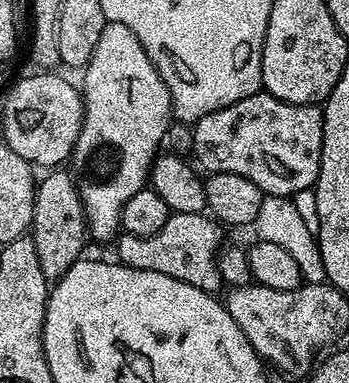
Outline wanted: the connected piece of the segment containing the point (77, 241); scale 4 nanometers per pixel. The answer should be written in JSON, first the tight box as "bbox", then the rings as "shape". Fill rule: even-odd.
{"bbox":[28,167,88,283],"shape":[[[58,167],[46,178],[37,182],[34,190],[34,210],[32,211],[32,223],[28,235],[34,240],[36,247],[36,259],[40,261],[40,271],[46,276],[47,282],[53,283],[68,271],[68,267],[80,260],[83,256],[82,248],[88,242],[88,230],[86,228],[86,216],[82,200],[78,194],[78,188],[73,176],[65,173],[65,168]]]}

